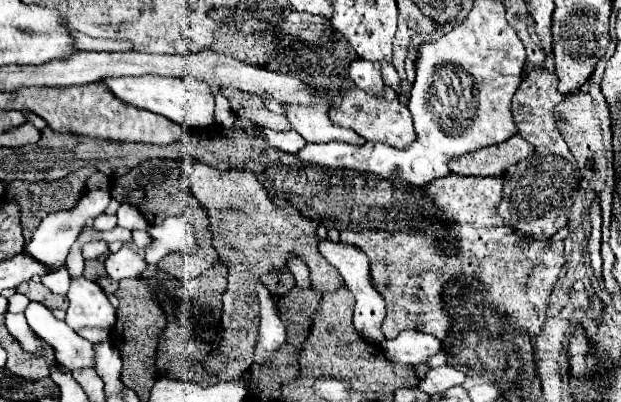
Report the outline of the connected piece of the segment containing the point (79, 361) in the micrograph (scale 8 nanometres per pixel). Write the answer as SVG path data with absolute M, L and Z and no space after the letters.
M29 303L25 309L25 319L29 327L47 341L61 365L71 367L95 367L93 343L81 339L65 321L53 317L53 313L37 303Z

